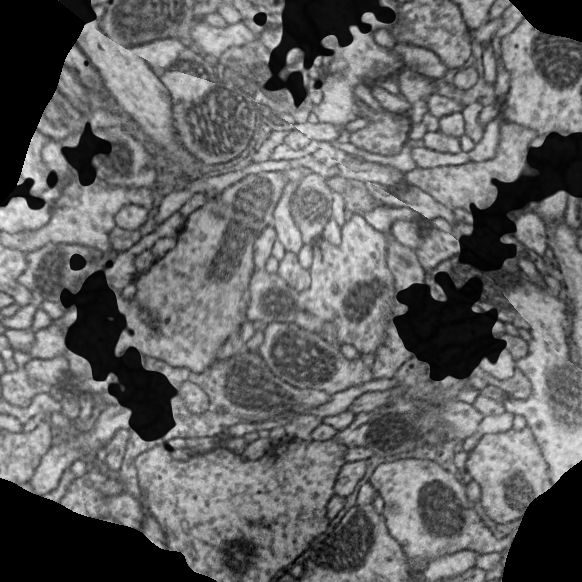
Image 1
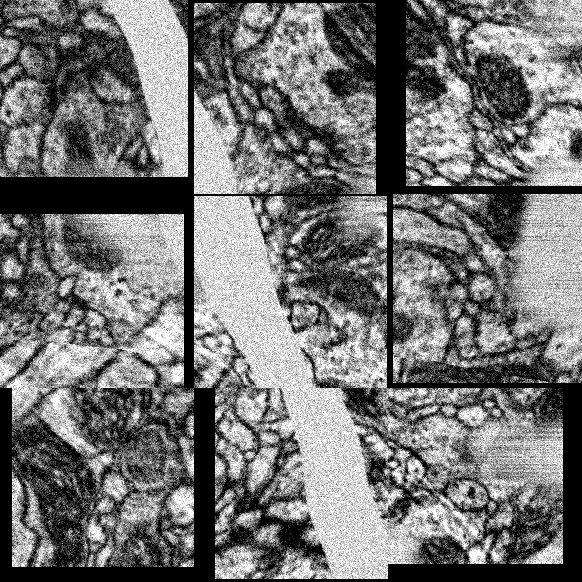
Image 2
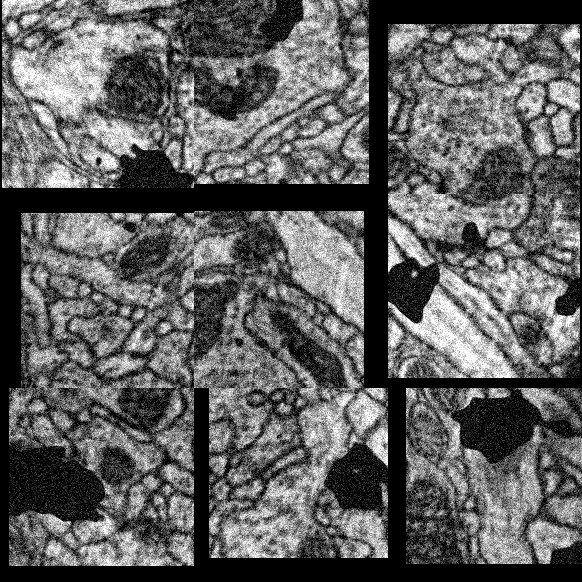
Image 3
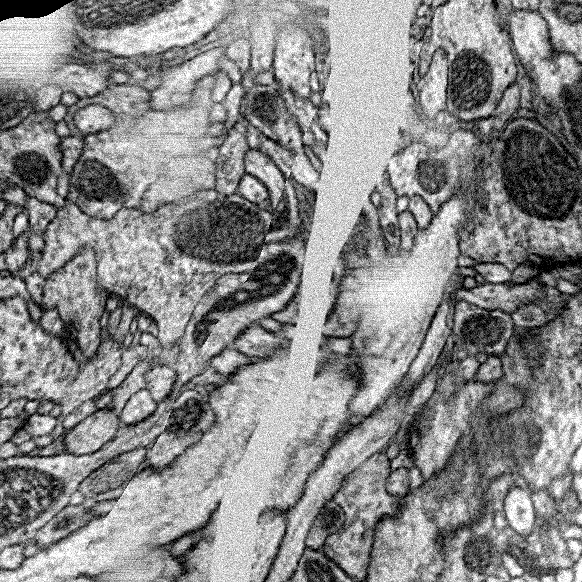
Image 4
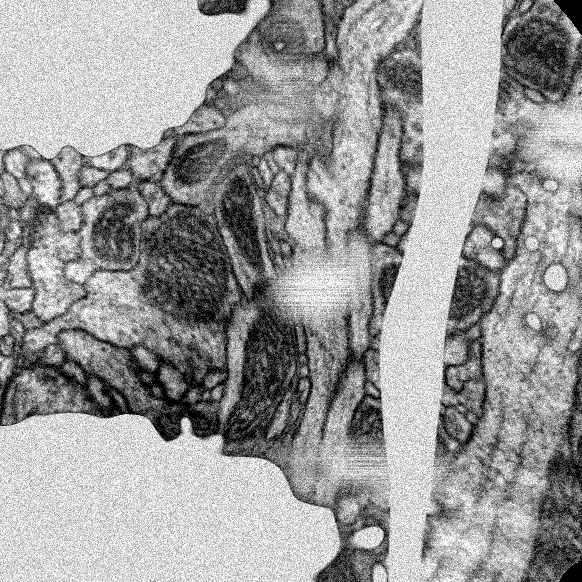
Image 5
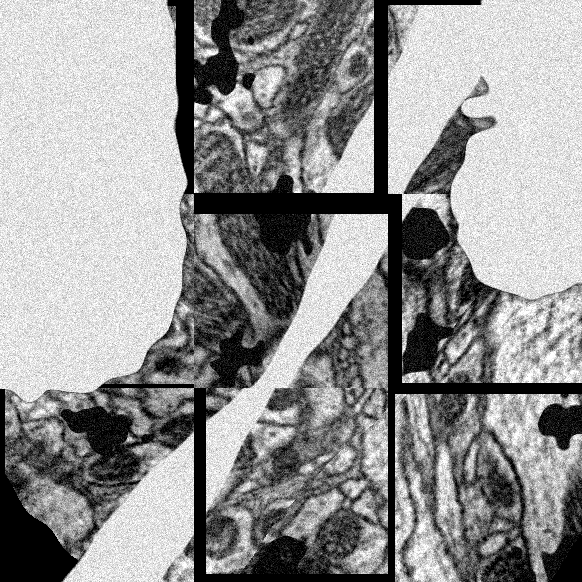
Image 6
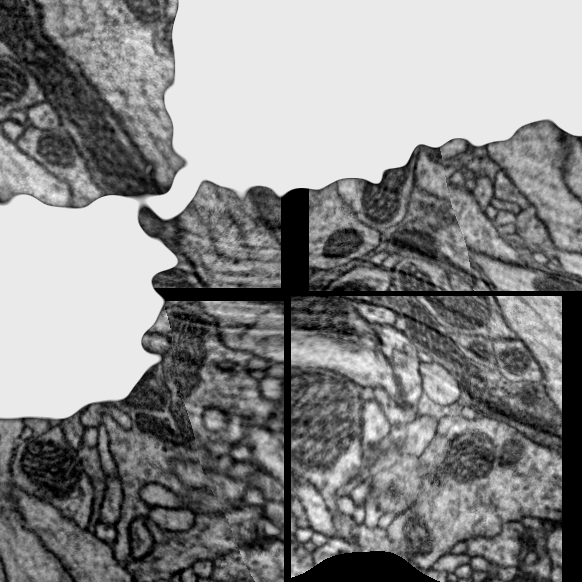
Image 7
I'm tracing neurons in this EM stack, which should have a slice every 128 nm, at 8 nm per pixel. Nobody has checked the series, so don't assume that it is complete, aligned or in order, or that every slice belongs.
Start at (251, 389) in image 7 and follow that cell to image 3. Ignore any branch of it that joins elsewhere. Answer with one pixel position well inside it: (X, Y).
(205, 373)

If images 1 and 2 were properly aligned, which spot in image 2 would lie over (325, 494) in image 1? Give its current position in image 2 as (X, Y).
(457, 118)

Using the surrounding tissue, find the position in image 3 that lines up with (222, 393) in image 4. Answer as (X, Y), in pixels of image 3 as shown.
(411, 348)

